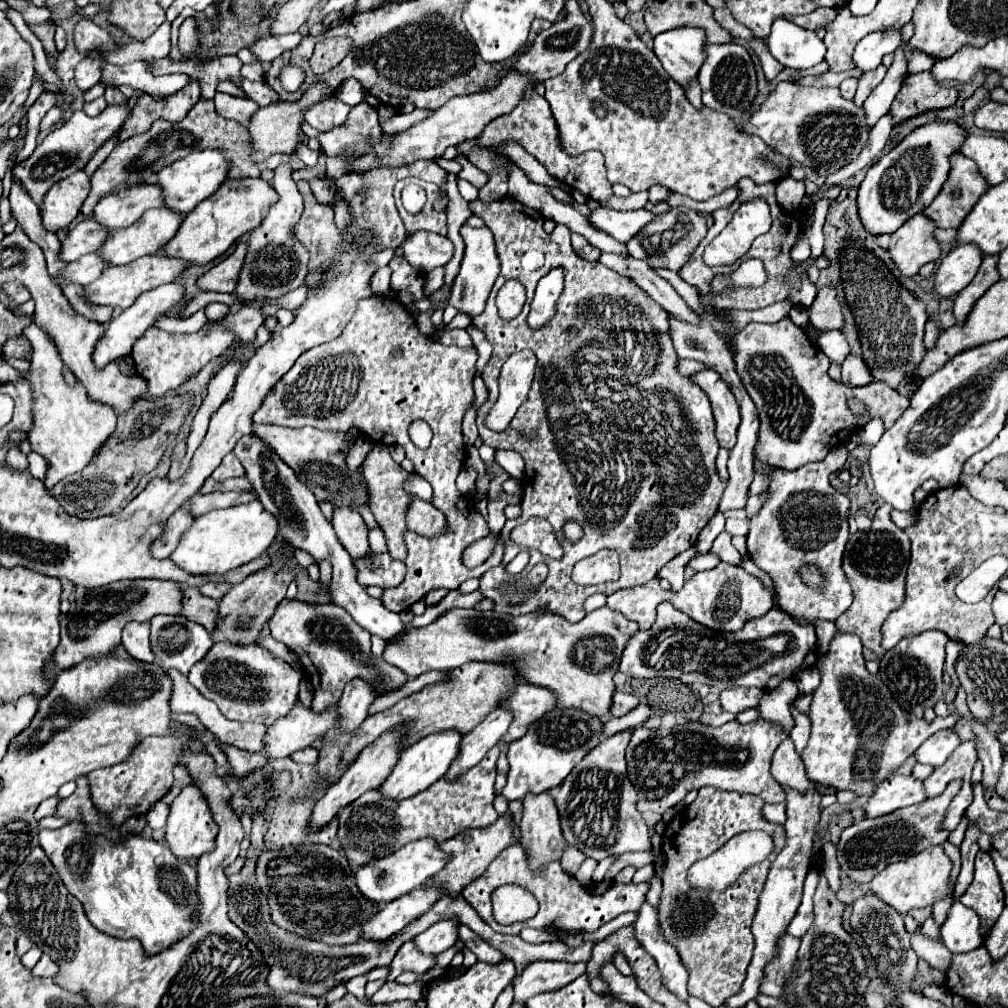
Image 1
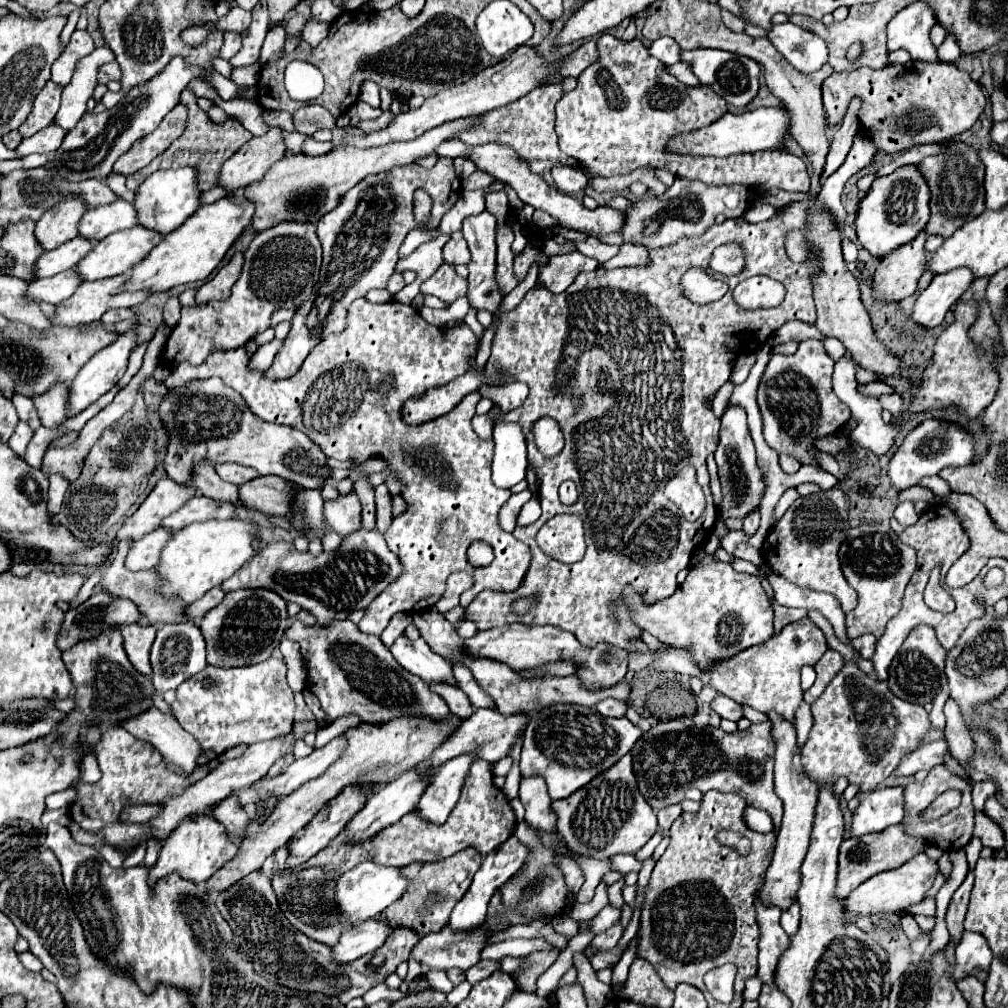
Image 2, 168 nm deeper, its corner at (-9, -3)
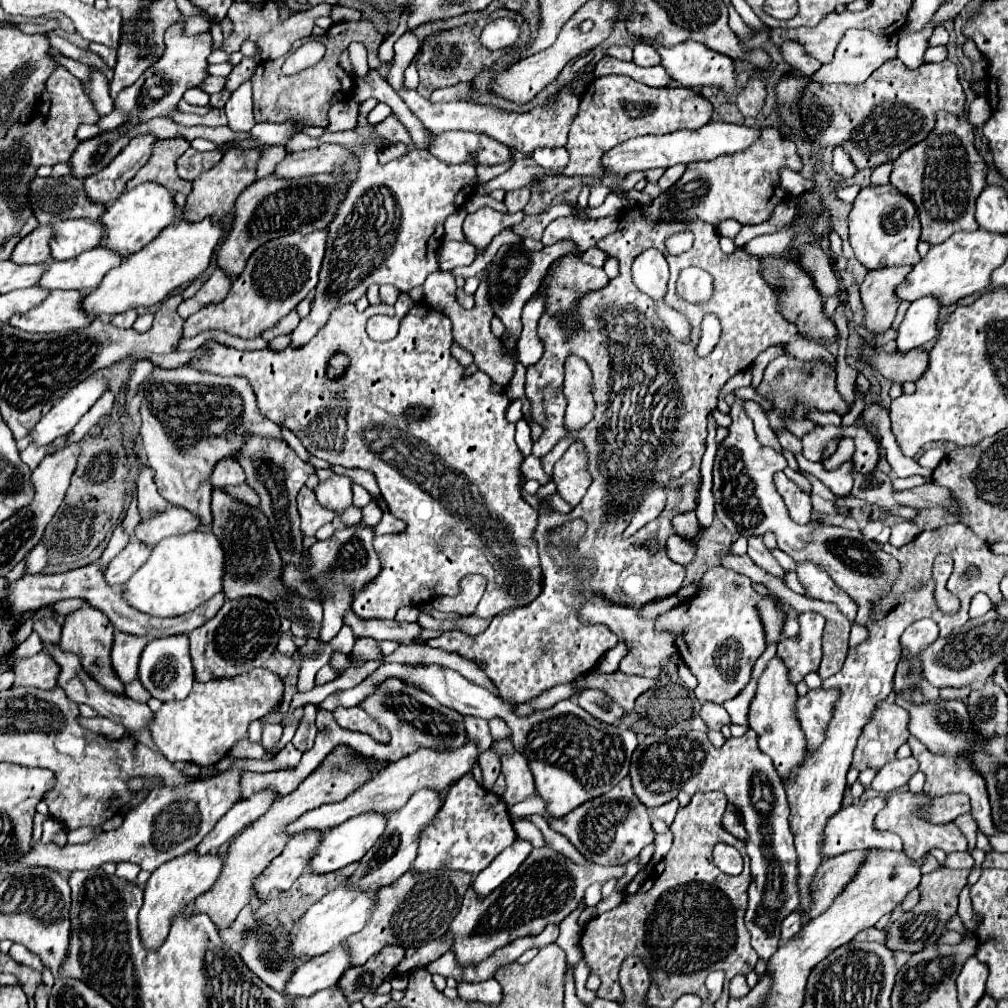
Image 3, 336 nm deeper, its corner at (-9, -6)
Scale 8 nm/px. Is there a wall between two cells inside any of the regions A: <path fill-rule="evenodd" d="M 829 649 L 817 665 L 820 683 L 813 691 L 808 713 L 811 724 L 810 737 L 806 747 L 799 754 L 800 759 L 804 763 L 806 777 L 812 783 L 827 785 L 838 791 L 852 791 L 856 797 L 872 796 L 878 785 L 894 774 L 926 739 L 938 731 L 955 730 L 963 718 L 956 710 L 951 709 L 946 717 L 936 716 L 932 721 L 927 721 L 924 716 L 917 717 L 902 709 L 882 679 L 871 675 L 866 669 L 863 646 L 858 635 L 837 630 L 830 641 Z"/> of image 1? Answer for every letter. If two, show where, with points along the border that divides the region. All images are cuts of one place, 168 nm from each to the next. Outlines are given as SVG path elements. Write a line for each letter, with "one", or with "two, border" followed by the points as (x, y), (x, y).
A: one

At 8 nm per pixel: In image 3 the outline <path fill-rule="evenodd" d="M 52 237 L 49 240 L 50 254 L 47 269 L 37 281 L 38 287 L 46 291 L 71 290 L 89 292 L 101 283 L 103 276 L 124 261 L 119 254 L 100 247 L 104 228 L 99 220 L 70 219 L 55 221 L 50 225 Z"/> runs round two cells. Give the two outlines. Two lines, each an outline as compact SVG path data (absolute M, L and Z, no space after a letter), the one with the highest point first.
M70 219L55 221L50 225L52 237L49 240L49 261L74 259L99 246L104 228L99 220Z
M94 247L66 261L48 261L47 269L37 281L38 287L46 291L71 290L89 292L101 283L103 276L118 265L124 258L106 249Z

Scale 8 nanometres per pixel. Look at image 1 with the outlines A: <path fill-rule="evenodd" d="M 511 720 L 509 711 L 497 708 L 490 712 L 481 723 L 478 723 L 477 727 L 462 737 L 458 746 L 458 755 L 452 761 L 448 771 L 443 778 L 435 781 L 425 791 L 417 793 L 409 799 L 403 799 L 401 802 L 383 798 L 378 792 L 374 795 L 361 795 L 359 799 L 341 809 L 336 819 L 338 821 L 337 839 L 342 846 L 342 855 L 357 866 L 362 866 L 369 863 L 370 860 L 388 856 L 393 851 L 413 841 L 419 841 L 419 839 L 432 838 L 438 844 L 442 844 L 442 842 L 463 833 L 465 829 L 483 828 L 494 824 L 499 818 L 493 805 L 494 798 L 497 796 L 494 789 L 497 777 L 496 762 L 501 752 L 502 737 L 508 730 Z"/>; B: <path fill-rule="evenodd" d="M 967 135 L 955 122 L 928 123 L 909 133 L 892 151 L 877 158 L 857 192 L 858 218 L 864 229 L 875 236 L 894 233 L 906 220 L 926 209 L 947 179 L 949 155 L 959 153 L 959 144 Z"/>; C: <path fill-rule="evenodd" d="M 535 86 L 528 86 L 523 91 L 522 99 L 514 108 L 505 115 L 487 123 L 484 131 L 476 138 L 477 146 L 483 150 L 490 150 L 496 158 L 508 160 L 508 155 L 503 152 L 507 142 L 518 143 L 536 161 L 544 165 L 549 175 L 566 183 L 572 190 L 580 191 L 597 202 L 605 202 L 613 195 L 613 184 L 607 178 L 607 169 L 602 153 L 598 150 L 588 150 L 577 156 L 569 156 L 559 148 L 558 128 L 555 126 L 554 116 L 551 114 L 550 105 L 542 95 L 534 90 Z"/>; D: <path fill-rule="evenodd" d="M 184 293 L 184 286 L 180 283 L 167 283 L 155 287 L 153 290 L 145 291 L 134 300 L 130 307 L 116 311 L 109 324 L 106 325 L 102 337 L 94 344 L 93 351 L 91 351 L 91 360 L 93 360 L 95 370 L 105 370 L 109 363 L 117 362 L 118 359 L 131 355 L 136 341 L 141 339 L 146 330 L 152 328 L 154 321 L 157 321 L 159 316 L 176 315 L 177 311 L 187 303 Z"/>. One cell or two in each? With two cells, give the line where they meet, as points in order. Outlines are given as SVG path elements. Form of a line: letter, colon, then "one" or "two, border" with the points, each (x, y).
A: two, border (499, 746), (495, 745), (455, 781), (448, 781), (442, 778)
B: one
C: one
D: one

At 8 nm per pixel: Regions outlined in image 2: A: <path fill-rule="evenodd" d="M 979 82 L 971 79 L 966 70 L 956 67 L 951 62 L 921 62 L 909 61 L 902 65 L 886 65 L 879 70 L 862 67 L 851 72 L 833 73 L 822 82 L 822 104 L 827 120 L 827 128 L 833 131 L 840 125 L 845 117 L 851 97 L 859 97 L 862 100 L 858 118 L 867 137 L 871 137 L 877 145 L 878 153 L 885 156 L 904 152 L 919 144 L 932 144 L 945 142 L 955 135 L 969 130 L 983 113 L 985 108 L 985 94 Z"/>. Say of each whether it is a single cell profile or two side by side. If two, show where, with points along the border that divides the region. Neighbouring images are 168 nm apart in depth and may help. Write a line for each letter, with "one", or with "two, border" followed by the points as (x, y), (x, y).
A: one

